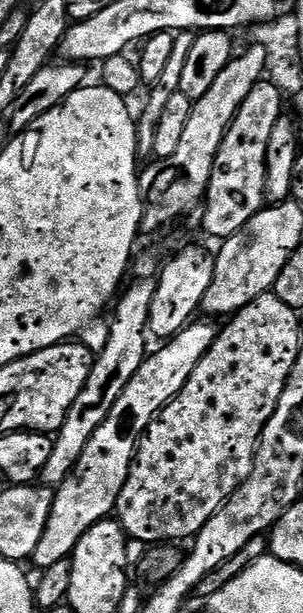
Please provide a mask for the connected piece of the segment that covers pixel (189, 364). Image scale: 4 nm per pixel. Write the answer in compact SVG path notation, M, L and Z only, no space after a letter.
M191 321L173 338L163 341L158 351L147 353L146 358L136 368L136 376L128 380L128 388L120 392L120 400L112 404L112 412L92 432L76 468L67 476L62 485L54 490L54 503L48 524L44 528L44 536L40 536L40 544L36 544L36 552L32 559L39 571L52 568L52 564L60 564L60 560L69 558L74 553L76 544L80 544L80 536L88 532L97 522L107 521L115 513L118 497L128 480L128 472L134 463L134 453L138 450L138 441L142 433L150 427L152 420L177 396L188 384L188 376L200 364L200 360L212 348L218 338L219 327L210 322Z

